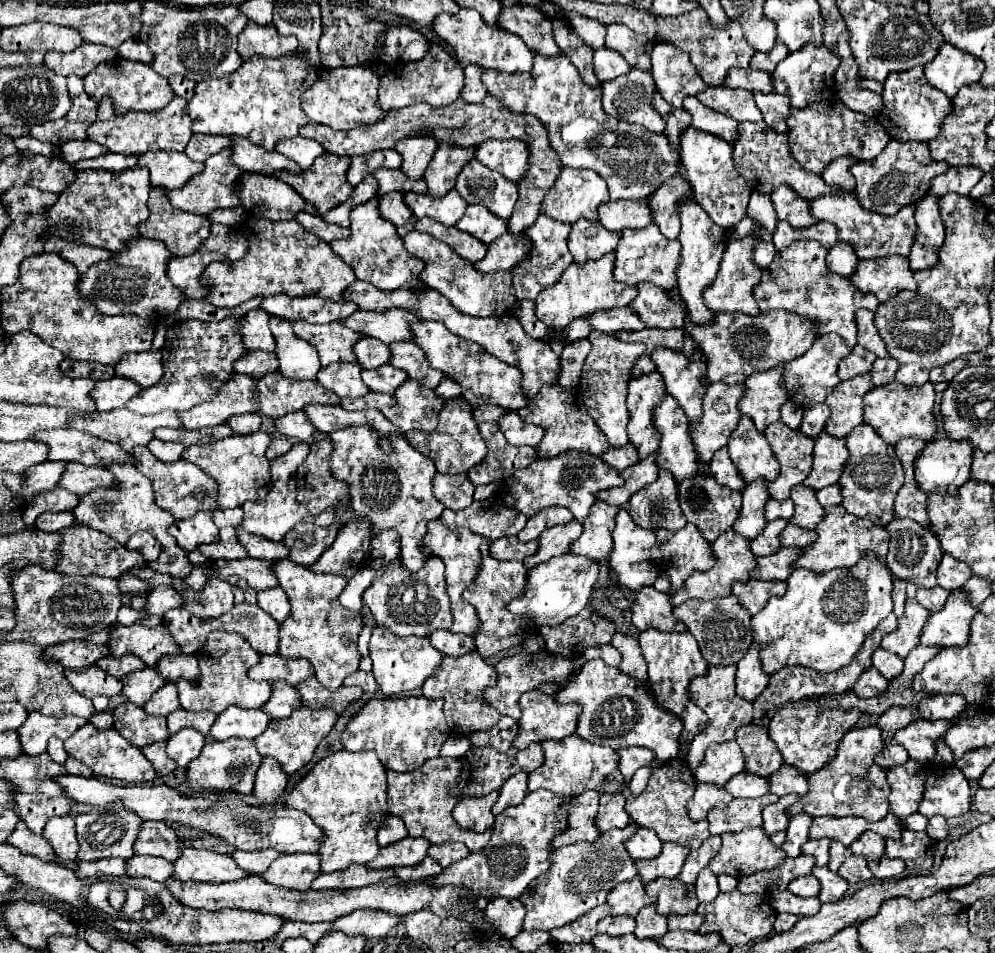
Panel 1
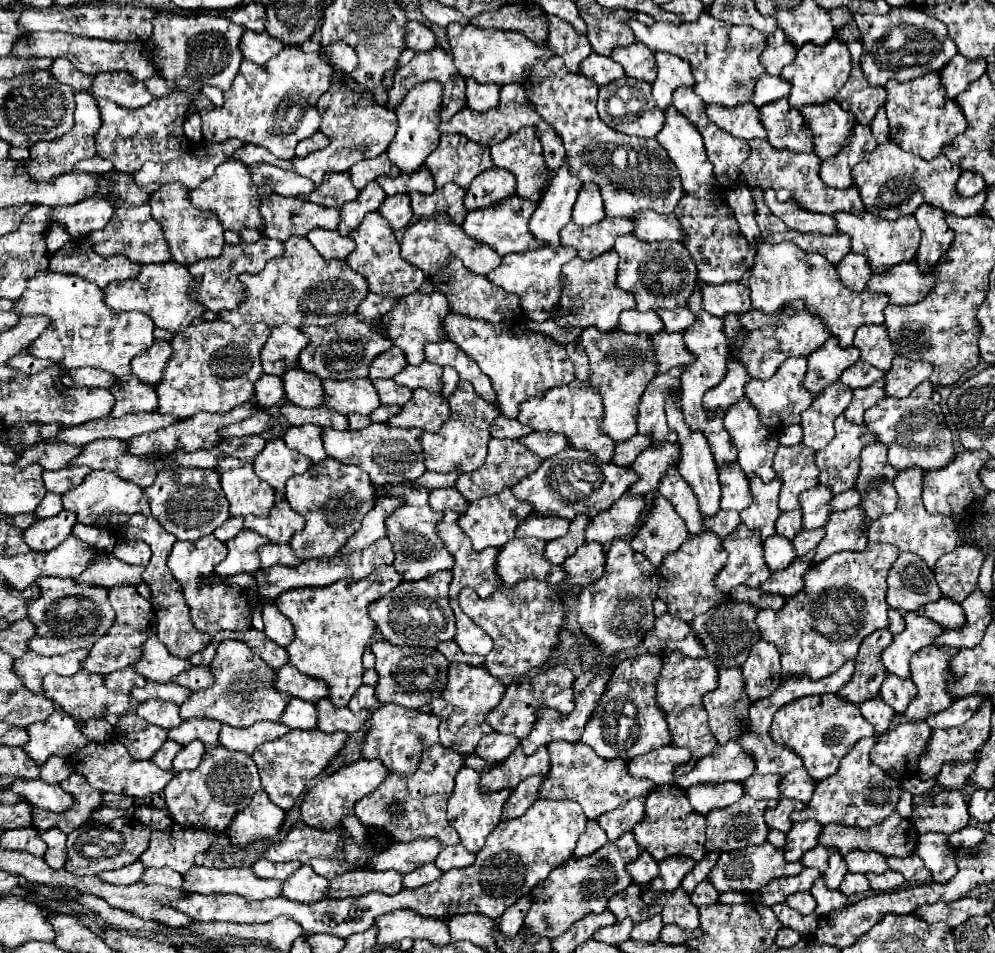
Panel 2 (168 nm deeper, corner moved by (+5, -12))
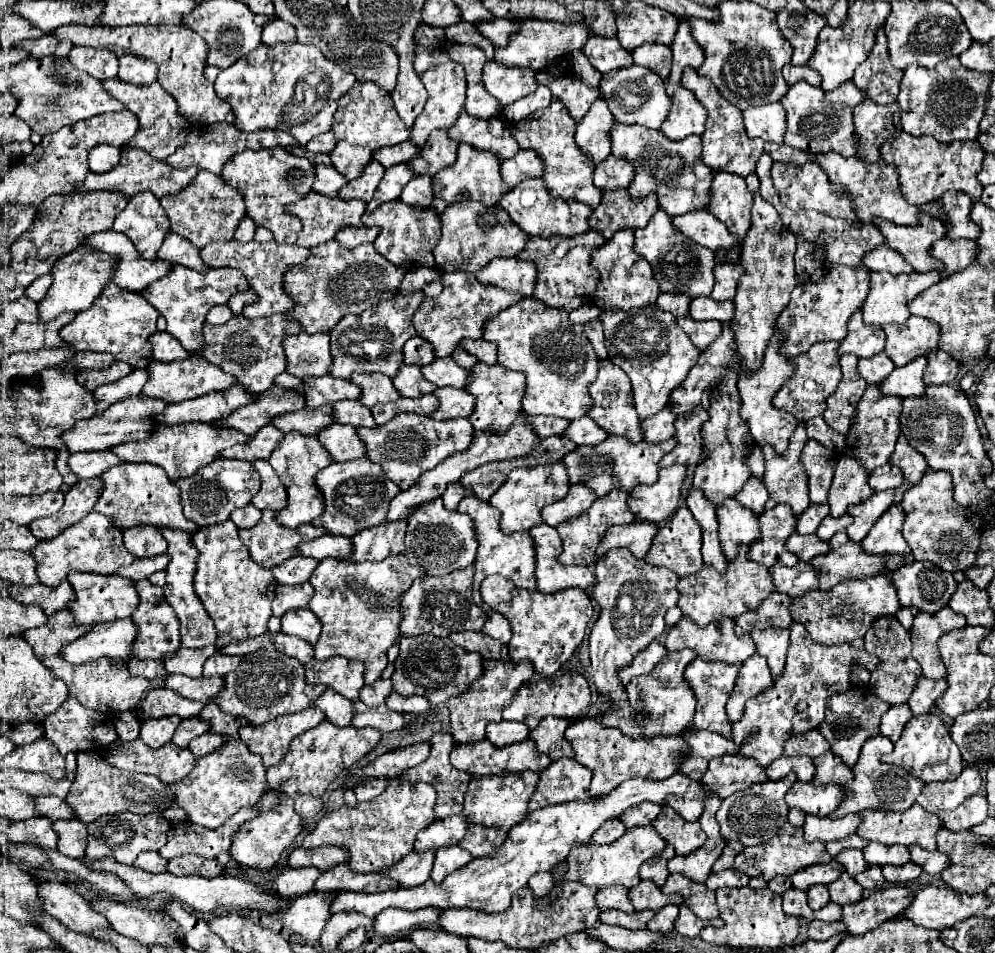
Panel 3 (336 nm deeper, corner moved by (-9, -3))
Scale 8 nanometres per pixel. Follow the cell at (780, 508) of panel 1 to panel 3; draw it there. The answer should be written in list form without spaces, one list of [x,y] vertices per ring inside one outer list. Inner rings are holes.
[[[810,505],[798,519],[796,519],[796,533],[814,533],[820,521],[828,515],[828,505]]]

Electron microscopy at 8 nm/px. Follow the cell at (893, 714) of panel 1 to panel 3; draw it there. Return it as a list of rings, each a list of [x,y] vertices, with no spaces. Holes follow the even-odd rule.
[[[936,713],[912,717],[910,723],[906,723],[900,739],[894,743],[894,751],[888,755],[882,755],[882,763],[900,765],[902,769],[910,771],[910,775],[922,779],[924,783],[954,779],[964,769],[960,751],[958,751],[956,743],[952,741],[946,725],[942,723],[942,719]]]

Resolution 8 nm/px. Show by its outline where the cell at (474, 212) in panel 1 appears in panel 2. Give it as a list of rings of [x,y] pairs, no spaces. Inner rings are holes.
[[[514,194],[514,196],[508,196],[508,200],[504,198],[496,204],[492,204],[490,208],[480,208],[480,210],[468,212],[462,226],[468,232],[468,236],[492,246],[500,256],[506,256],[512,252],[526,252],[526,250],[534,250],[534,248],[544,248],[546,242],[536,240],[528,230],[528,222],[530,222],[536,208],[538,208],[538,202],[520,198]]]

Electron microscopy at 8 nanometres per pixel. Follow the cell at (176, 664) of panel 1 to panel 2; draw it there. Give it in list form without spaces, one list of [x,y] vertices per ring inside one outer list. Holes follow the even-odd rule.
[[[192,666],[190,670],[182,672],[176,678],[176,684],[190,688],[192,692],[198,692],[200,688],[208,688],[214,684],[214,674],[210,672],[208,666]]]

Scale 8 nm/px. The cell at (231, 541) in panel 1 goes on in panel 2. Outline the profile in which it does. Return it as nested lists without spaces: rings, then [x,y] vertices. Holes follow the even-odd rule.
[[[242,530],[238,536],[226,542],[228,556],[216,566],[216,574],[220,578],[236,576],[240,572],[256,572],[260,570],[258,548],[268,544],[266,536],[260,536],[254,530]]]

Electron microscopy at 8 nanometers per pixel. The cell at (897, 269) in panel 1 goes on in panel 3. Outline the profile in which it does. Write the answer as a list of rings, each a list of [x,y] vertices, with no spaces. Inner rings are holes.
[[[940,239],[934,243],[934,247],[930,249],[930,255],[934,255],[934,259],[938,259],[944,265],[944,271],[940,271],[942,279],[946,279],[948,275],[966,269],[974,257],[976,257],[976,241],[950,241],[950,239]]]

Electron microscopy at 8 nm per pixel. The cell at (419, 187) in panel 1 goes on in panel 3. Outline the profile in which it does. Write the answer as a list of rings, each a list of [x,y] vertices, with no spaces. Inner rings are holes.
[[[434,131],[422,151],[408,163],[414,175],[436,175],[436,171],[446,169],[454,163],[458,143],[448,137],[446,131]]]

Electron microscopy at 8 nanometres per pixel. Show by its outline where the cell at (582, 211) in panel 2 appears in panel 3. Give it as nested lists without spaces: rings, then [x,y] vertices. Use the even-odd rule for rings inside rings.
[[[606,157],[606,161],[602,161],[596,171],[594,171],[594,185],[600,191],[612,191],[618,187],[628,187],[630,179],[634,177],[634,167],[630,163],[626,163],[624,159],[616,159],[616,157]]]

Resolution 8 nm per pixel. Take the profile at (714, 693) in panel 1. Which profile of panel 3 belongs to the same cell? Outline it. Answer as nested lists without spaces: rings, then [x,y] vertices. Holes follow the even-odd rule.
[[[754,653],[750,659],[746,659],[746,663],[740,669],[740,675],[736,679],[736,685],[732,689],[732,695],[728,699],[726,711],[728,711],[728,719],[730,723],[738,721],[744,713],[744,703],[750,697],[756,697],[760,691],[764,691],[766,687],[772,685],[772,677],[770,677],[770,669],[766,659],[762,659],[762,655]]]

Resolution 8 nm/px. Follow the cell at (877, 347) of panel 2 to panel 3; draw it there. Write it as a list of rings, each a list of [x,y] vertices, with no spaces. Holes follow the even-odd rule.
[[[910,317],[900,325],[882,327],[886,333],[884,353],[902,367],[918,355],[926,355],[932,349],[938,349],[938,325],[930,323],[924,317]]]

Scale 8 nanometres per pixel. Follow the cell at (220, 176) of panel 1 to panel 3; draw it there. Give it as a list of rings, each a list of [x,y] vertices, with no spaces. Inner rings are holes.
[[[282,147],[242,151],[226,163],[226,167],[222,169],[222,179],[242,193],[246,201],[246,213],[256,225],[270,229],[274,233],[274,239],[282,245],[296,243],[296,237],[302,231],[302,223],[294,215],[284,213],[284,205],[312,191],[314,171],[308,159],[290,155]]]

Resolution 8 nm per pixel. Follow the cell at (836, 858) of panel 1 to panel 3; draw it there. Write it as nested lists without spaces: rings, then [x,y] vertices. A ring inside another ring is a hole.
[[[846,849],[846,851],[838,853],[834,859],[836,859],[838,863],[842,863],[842,867],[846,869],[846,873],[852,875],[852,877],[868,869],[868,863],[864,861],[860,849]]]

